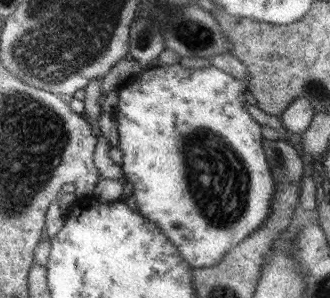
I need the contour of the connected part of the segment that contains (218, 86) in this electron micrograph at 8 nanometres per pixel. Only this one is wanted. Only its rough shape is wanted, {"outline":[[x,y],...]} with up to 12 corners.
{"outline":[[150,66],[117,90],[139,213],[194,268],[277,191],[246,82]]}

